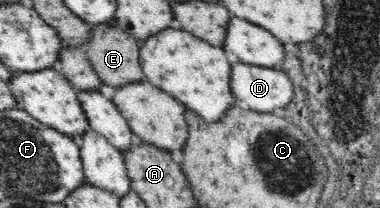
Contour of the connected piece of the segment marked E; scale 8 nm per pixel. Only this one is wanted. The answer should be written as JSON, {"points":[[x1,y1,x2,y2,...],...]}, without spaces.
{"points":[[100,23,89,30,89,38,84,43,85,54,102,83,119,87,132,82,144,80,139,64,139,44,135,37,119,30,111,23]]}

